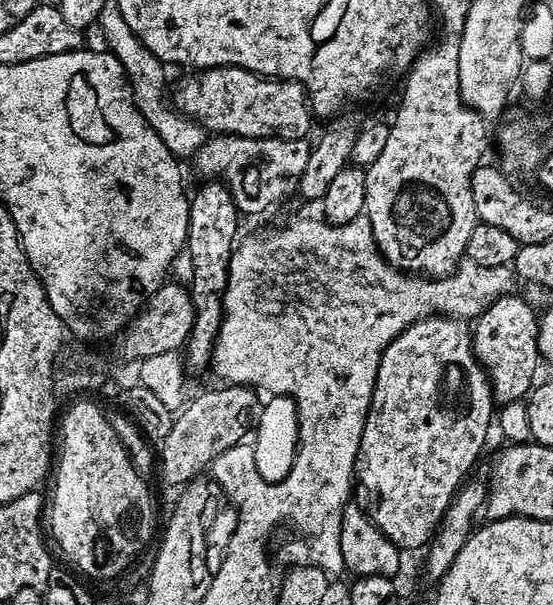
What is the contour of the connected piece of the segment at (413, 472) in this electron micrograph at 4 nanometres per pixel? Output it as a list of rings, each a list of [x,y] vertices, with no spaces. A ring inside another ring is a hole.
[[[428,316],[411,324],[384,348],[378,362],[374,394],[356,455],[354,480],[373,500],[372,520],[397,548],[423,549],[431,541],[444,511],[462,487],[464,475],[476,464],[488,427],[494,424],[494,401],[489,373],[472,355],[472,334],[463,319]]]

